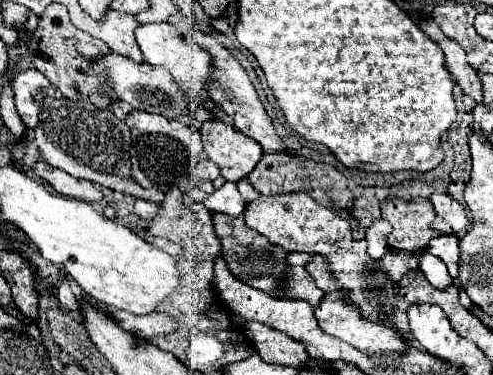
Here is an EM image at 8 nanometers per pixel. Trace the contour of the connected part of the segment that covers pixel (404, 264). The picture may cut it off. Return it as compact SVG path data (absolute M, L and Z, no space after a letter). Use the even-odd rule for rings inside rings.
M388 252L384 258L378 260L378 266L382 268L382 272L388 278L394 278L394 282L398 282L398 278L402 278L402 274L406 274L406 270L414 270L414 266L418 266L418 258L420 258L420 254Z

